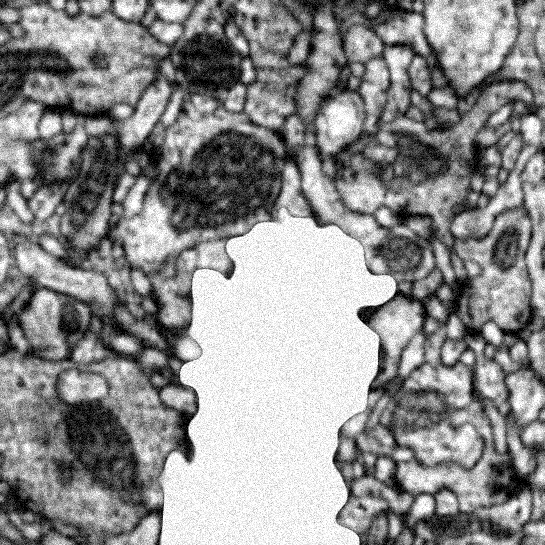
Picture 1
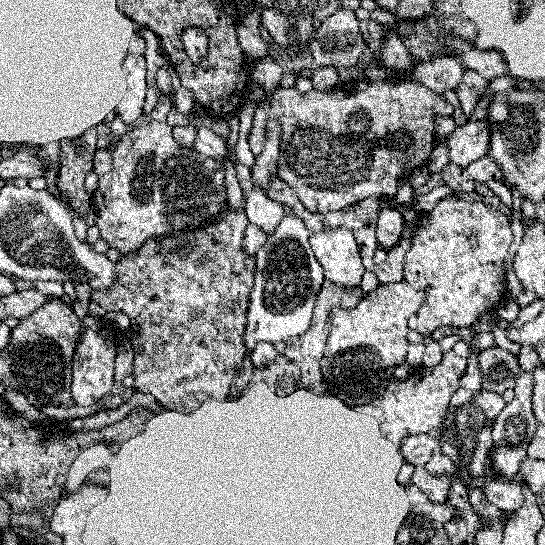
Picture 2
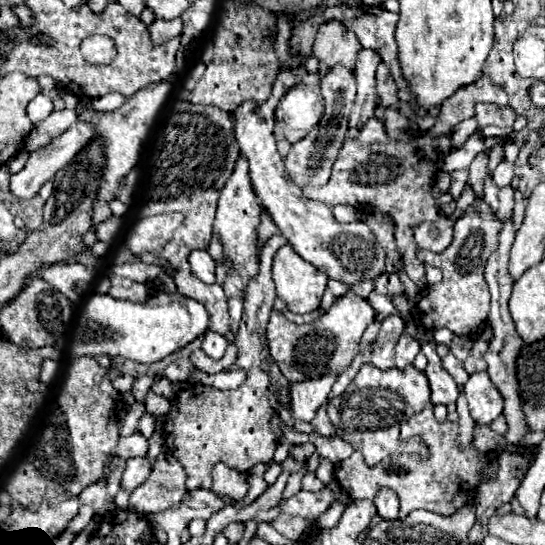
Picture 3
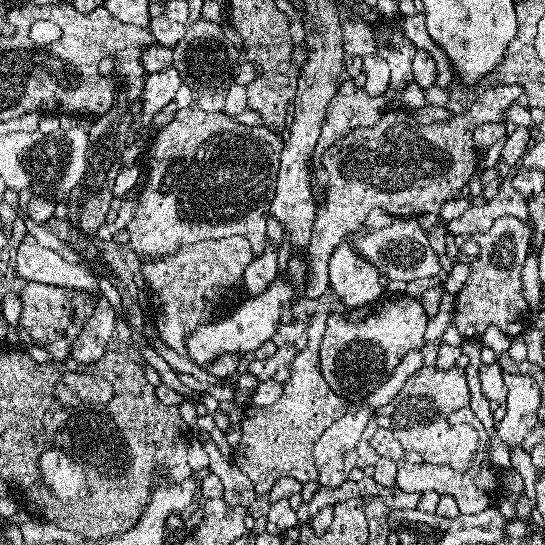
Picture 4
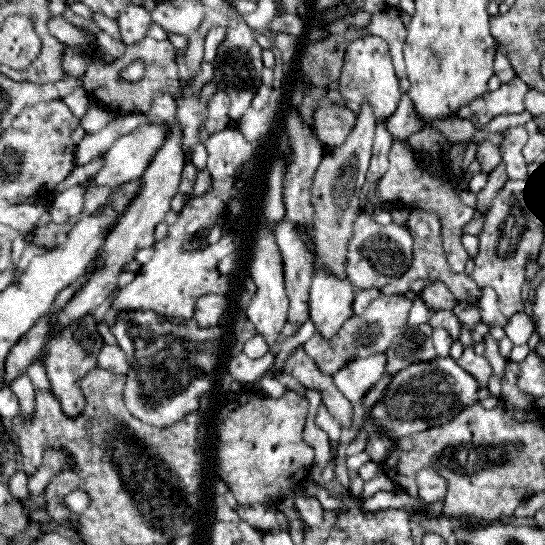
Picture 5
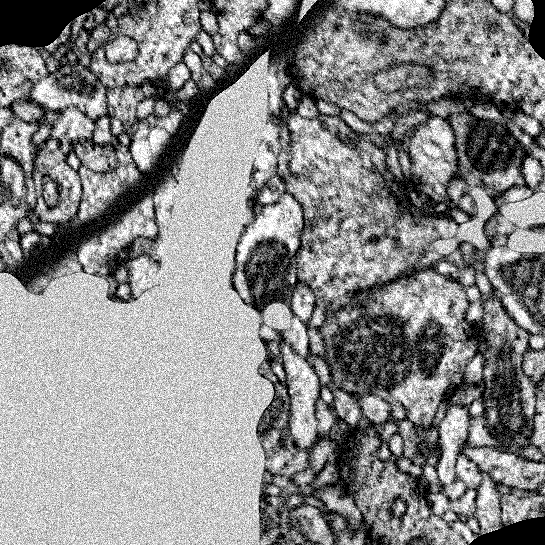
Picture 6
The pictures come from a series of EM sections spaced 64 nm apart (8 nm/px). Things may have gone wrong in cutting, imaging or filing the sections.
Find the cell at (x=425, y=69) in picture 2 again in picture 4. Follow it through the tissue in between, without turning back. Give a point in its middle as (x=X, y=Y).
(x=518, y=115)

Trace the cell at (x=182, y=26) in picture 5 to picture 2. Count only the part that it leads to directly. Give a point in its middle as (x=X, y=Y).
(x=134, y=43)

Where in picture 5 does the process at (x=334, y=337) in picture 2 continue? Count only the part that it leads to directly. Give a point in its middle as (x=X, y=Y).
(x=370, y=334)

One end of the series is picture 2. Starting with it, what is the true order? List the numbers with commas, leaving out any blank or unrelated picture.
2, 6, 4, 1, 3, 5

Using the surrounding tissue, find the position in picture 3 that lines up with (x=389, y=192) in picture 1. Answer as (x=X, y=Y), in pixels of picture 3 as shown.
(x=348, y=189)

